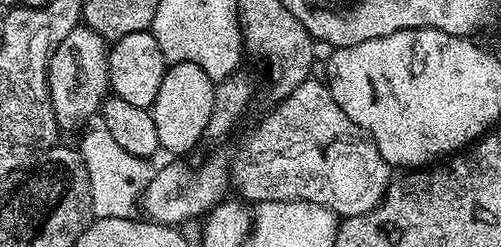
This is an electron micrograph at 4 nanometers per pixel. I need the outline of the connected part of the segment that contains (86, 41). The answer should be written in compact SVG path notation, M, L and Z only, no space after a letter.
M77 26L58 42L48 63L48 93L54 110L57 129L72 132L80 128L92 115L101 111L109 95L108 50L109 41L103 40L94 29Z

